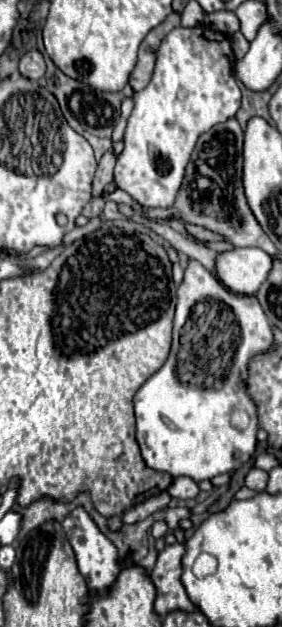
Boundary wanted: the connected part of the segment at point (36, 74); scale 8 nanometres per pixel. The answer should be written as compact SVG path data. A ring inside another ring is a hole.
M28 50L20 60L20 74L30 80L40 80L46 74L44 58L38 50Z

